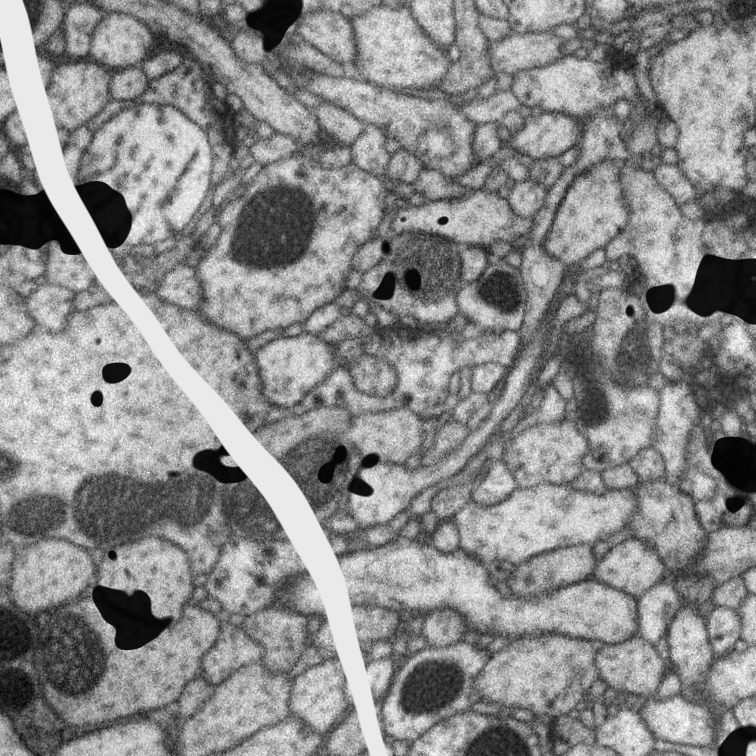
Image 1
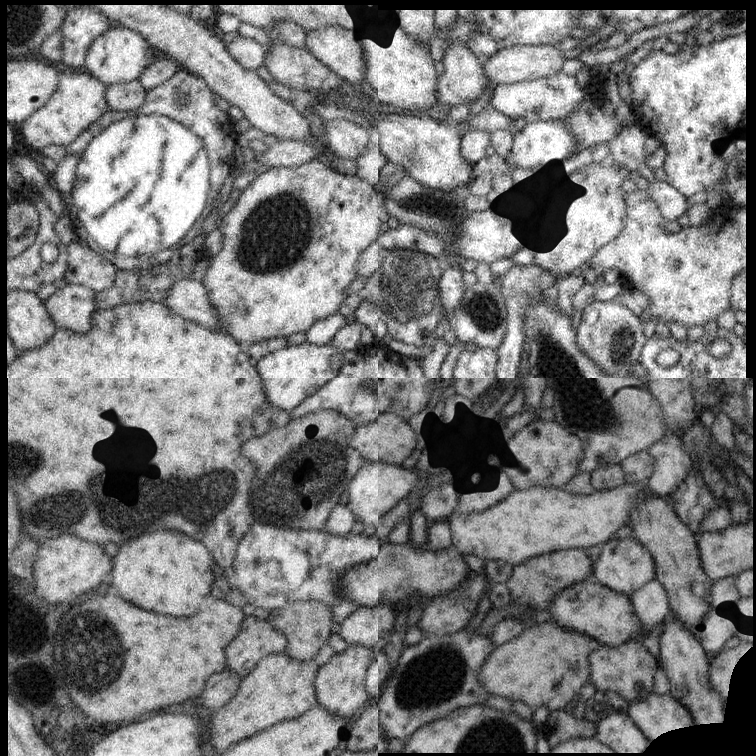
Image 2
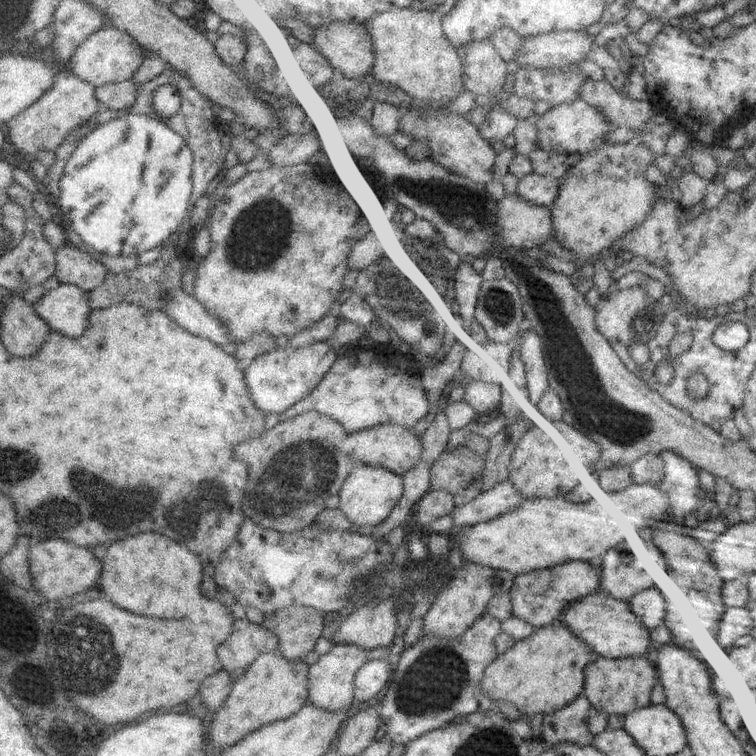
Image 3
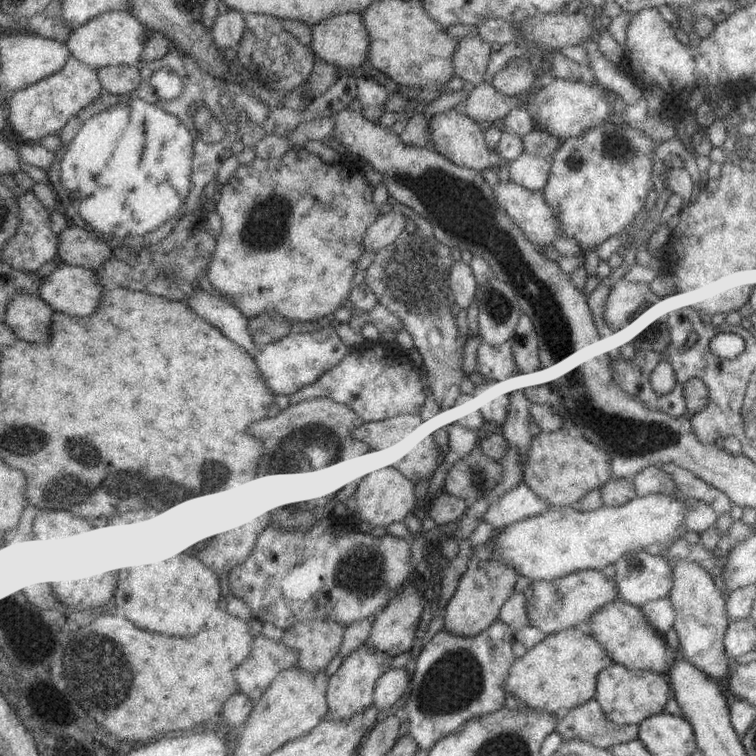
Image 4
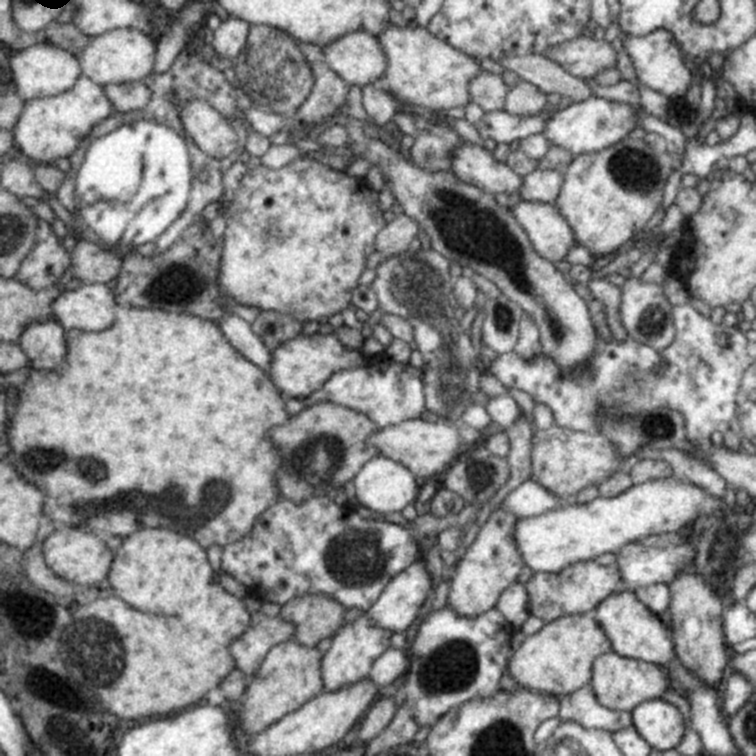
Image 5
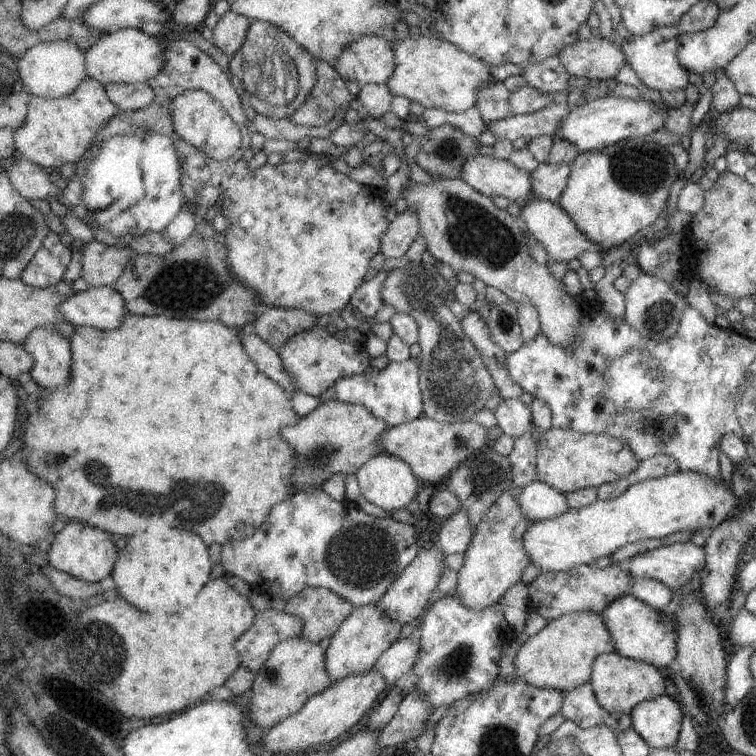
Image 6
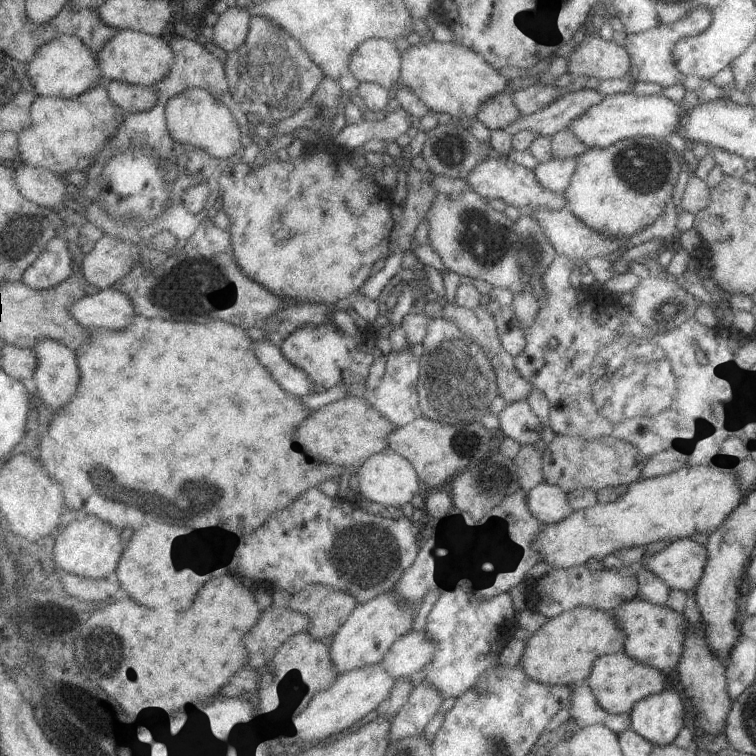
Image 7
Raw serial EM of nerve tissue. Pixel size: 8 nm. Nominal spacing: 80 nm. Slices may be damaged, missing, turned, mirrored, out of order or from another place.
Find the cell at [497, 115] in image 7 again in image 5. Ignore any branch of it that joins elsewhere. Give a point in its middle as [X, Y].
[488, 91]

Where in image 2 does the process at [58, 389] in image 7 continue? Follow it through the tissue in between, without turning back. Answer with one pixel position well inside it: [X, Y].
[31, 326]

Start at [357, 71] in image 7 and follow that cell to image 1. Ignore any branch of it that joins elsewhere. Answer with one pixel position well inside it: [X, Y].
[331, 33]

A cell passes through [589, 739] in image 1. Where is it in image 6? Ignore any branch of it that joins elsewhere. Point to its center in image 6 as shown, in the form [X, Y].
[580, 705]

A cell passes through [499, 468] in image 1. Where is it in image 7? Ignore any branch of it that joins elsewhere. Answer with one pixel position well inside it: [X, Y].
[549, 503]

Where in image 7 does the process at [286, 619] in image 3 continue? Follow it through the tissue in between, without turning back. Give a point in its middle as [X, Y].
[329, 608]

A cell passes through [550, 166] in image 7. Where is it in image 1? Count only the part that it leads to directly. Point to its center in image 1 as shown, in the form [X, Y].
[527, 197]

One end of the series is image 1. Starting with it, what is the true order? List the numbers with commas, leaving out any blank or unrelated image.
1, 2, 3, 4, 5, 6, 7

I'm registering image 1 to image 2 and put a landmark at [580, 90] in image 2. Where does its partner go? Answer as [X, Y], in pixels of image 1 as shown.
[595, 78]

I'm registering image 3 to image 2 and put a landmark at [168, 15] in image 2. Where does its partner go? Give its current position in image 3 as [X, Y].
[155, 14]

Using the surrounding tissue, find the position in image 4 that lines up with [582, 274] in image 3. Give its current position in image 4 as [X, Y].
[575, 269]

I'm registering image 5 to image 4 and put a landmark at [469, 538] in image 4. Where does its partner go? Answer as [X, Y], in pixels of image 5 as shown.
[466, 531]

